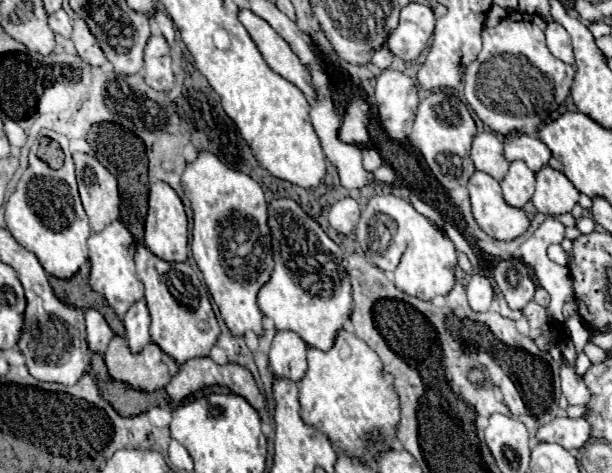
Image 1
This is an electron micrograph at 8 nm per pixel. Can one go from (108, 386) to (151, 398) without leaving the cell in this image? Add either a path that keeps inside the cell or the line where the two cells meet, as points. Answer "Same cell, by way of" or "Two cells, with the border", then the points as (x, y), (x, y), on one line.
Same cell, by way of (130, 398)

